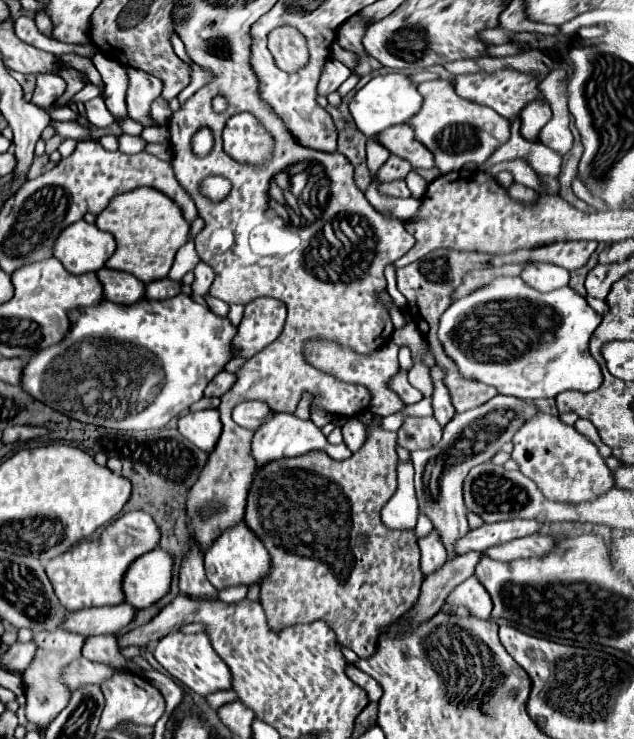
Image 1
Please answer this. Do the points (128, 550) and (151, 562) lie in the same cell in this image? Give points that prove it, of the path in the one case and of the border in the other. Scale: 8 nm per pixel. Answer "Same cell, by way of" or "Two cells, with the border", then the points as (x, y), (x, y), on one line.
Two cells, with the border (125, 602), (123, 580), (126, 573), (129, 572), (130, 565), (133, 565), (133, 562), (142, 555), (157, 549), (159, 546)

